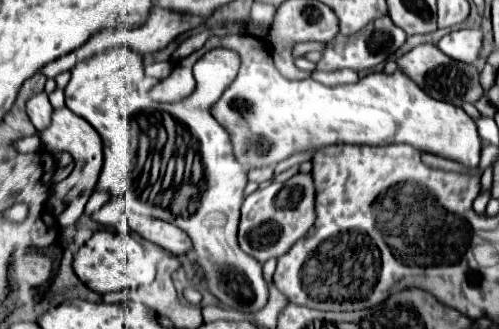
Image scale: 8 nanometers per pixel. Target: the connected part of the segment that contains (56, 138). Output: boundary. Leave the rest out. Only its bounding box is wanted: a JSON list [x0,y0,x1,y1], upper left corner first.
[41,108,103,202]

